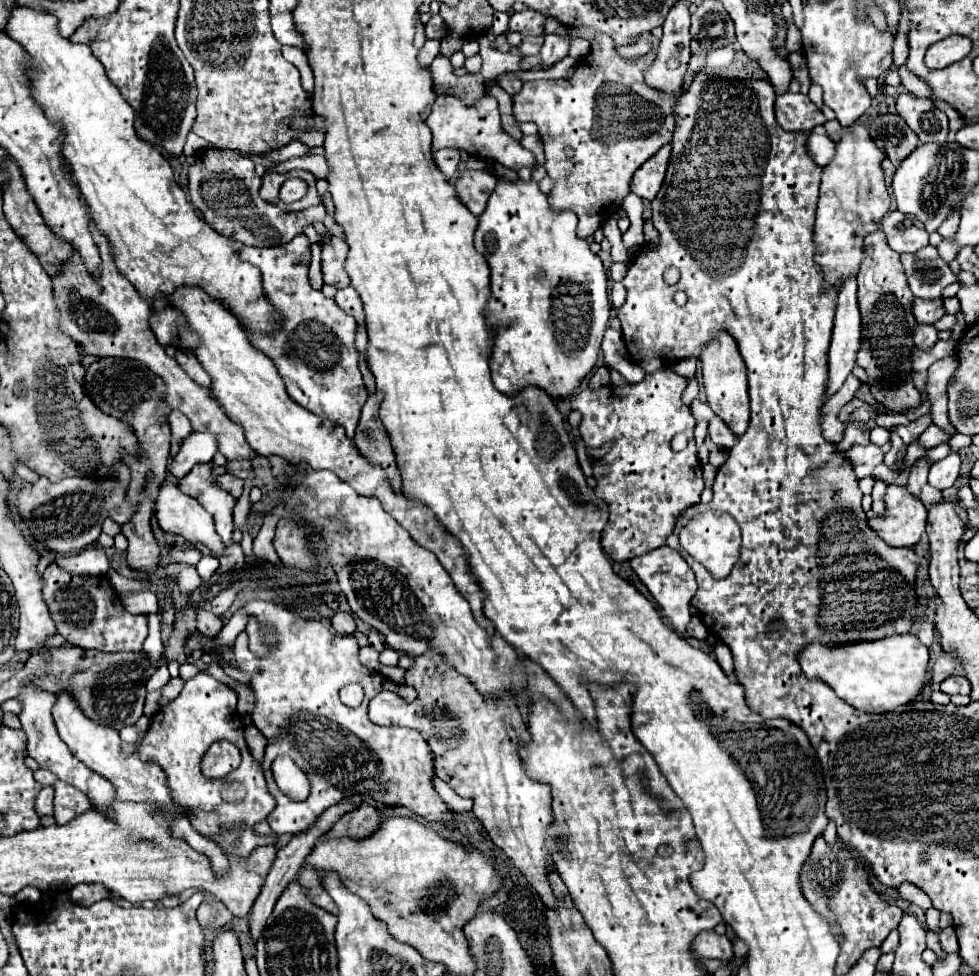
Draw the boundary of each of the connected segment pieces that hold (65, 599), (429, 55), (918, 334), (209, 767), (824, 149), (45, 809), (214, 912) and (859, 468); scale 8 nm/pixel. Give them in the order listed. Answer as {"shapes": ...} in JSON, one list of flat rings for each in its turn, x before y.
{"shapes":[[[50,563,44,573,42,599,56,623,56,631,70,643,82,649,96,651,134,651,140,653,148,635,148,615,132,615,124,609,106,577,72,575]],[[426,39,424,47,422,47,420,53,418,53,418,57,420,57,418,61,420,61,424,67,428,67,438,53,440,53,440,41,436,41,436,39]],[[918,325,918,329,914,331,914,343,922,351,932,349,936,345,936,341,938,341,938,329,932,327,932,325,928,325,928,327,926,325]],[[216,741,202,757,202,775,222,779,240,765,240,751,230,741]],[[810,133,808,135,808,143,806,143,806,151,808,155,814,159,816,165,826,165,826,161,830,161,830,157,834,155,834,141,828,139,826,135,816,135]],[[44,787,38,797,36,797,36,813,42,815,52,815,52,799,54,799,54,791,52,787]],[[204,901,198,907,198,923,208,929,222,929,226,921,232,921,232,913,218,901,218,905,210,905,210,901]],[[874,443,854,445,852,449,846,451,846,455,852,459,852,465,854,465,854,471,856,471,858,479,872,475,872,471,884,461,882,447,878,447]]]}

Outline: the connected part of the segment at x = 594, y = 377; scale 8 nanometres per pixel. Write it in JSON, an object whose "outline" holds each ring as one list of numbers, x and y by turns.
{"outline":[[598,367,592,375,590,375,590,381,588,381,588,385,590,387,602,387,602,385,606,385,610,381,610,375,608,375,608,367]]}

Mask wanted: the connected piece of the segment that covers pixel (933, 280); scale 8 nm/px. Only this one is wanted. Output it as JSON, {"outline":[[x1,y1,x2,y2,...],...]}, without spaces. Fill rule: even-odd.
{"outline":[[926,245,912,255,900,255,900,261,914,297,940,299,942,291,956,281,956,275,950,271,948,263,942,261,932,245]]}

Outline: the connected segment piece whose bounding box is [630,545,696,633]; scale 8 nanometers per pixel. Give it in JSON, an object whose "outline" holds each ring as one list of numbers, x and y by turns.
{"outline":[[662,545,654,551,648,551,640,557,630,559,630,567,634,569,634,573,640,577,640,581,646,585,646,589,652,593,652,597,656,599,662,615,668,619,670,627,678,633,684,633,688,623,690,623,690,599,694,597,694,589,696,589,696,579,692,569,688,567,688,563,682,559,682,555,674,549,670,549,668,545]]}

